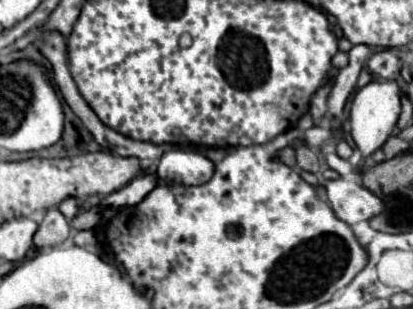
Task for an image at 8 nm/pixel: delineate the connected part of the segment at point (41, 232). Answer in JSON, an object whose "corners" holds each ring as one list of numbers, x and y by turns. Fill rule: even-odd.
{"corners":[[49,208,33,236,33,242,37,248,55,246,55,244,61,244,69,234,71,234,71,226,67,218,59,212,59,208]]}

